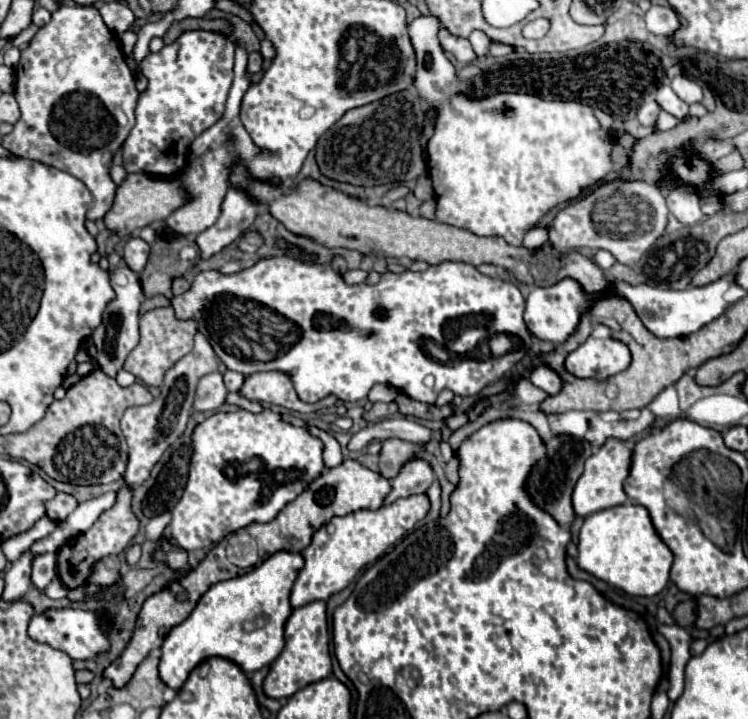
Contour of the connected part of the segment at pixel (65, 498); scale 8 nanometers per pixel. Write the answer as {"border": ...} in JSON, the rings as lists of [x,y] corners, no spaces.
{"border":[[[56,493],[56,497],[52,501],[46,503],[46,515],[50,519],[54,519],[56,523],[64,521],[74,509],[76,509],[76,499],[74,495],[68,495],[68,493]]]}

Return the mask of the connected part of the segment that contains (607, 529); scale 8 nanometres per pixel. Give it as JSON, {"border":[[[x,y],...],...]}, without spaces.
{"border":[[[624,503],[596,511],[584,519],[578,537],[578,565],[616,589],[630,595],[652,597],[666,587],[672,561],[672,551],[656,533],[650,513],[642,505]]]}

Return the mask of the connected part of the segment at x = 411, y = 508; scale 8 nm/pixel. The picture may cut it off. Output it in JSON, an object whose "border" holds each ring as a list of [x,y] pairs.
{"border":[[[410,495],[406,499],[398,499],[392,505],[384,505],[376,511],[354,511],[344,517],[332,517],[316,535],[312,537],[312,543],[304,549],[306,565],[298,573],[298,579],[294,583],[290,603],[292,607],[302,607],[304,603],[322,599],[328,601],[334,593],[342,591],[352,583],[352,579],[378,561],[388,547],[392,547],[398,539],[404,537],[404,533],[412,531],[418,521],[422,521],[430,511],[430,499],[428,495]]]}

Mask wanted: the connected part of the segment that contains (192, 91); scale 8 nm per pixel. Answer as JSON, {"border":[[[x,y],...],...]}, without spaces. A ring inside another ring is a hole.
{"border":[[[212,31],[182,33],[170,47],[162,47],[162,51],[150,53],[142,61],[148,89],[140,93],[136,125],[122,147],[128,173],[142,171],[156,177],[170,177],[188,165],[190,143],[224,113],[232,85],[232,65],[234,43]]]}

